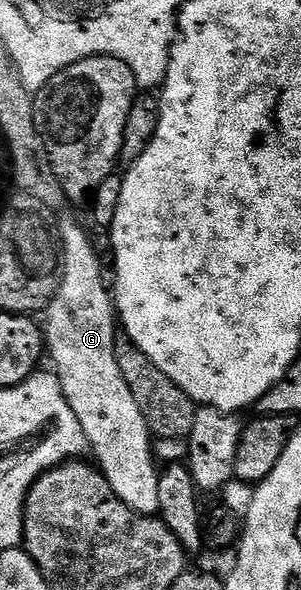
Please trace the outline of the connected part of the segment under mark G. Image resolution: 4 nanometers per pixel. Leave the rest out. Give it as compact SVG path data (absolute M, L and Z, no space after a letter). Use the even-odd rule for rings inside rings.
M65 219L61 227L59 223L59 246L63 256L63 270L59 275L61 284L48 300L45 323L43 319L48 358L53 358L52 366L62 383L63 393L71 409L75 409L75 417L79 417L79 425L83 425L91 453L97 457L99 469L107 477L111 489L115 489L117 496L132 511L156 516L159 512L159 467L156 467L155 447L152 442L149 444L150 429L143 421L143 413L139 413L139 405L135 405L135 397L131 397L131 389L127 389L127 381L123 381L123 373L119 369L119 320L106 276L105 279L101 276L101 263L97 260L97 251L88 233L75 220Z

